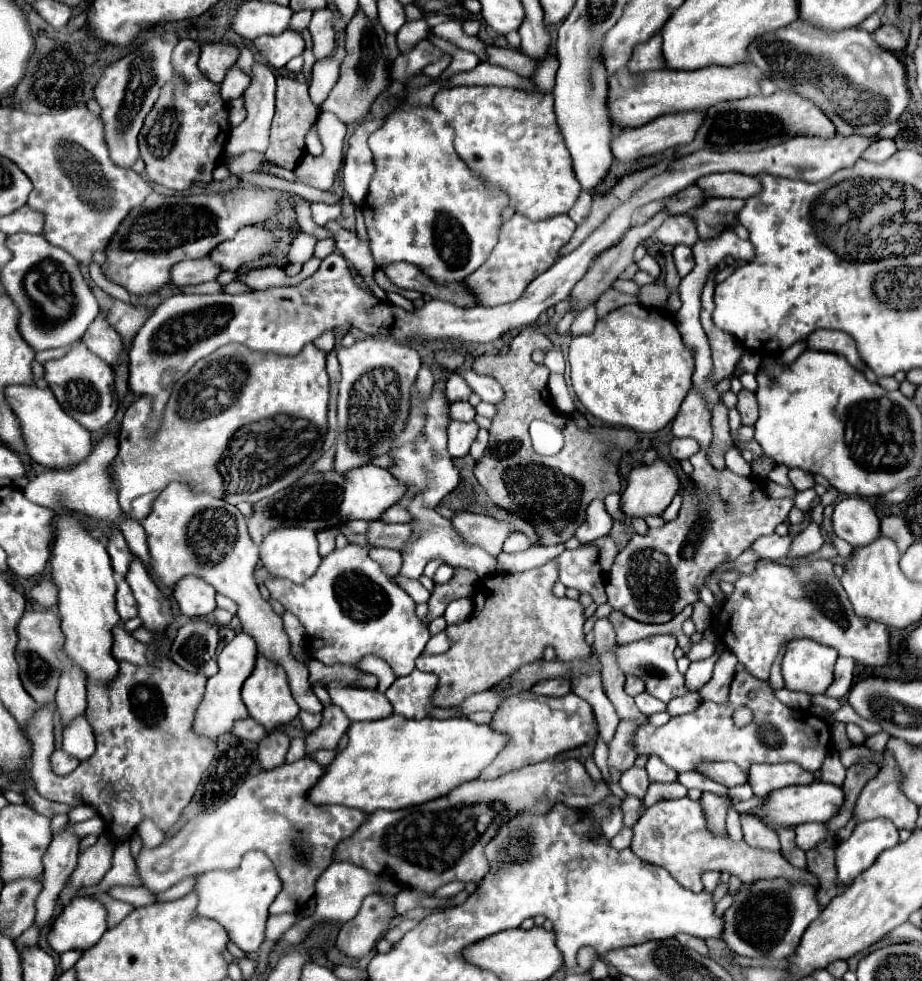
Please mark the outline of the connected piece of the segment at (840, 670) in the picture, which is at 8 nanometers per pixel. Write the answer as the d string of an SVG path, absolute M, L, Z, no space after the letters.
M838 657L836 671L834 671L834 683L828 687L826 695L842 699L852 687L852 673L854 673L854 661L850 661L850 657Z

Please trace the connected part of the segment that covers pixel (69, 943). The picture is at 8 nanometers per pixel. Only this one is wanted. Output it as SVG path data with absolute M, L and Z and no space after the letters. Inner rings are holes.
M76 897L52 923L48 941L54 951L90 949L108 929L106 907L94 897Z

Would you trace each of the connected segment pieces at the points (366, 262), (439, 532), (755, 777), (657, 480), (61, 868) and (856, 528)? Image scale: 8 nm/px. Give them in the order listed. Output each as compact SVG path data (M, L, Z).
M330 221L330 223L326 225L326 229L330 229L330 231L336 235L336 247L338 247L338 251L354 265L354 269L358 271L358 275L368 283L370 291L372 291L378 299L386 301L386 293L384 293L382 289L378 289L378 285L376 285L376 281L374 281L374 273L376 273L378 269L376 269L376 263L372 261L374 257L372 257L372 253L370 253L368 241L360 239L356 231L346 231L346 229L338 227L334 221Z
M420 495L412 497L408 503L406 503L406 511L412 515L412 519L408 521L408 525L412 527L412 535L408 537L406 545L402 547L402 569L400 569L400 577L408 577L408 579L418 579L426 567L426 563L432 559L432 557L438 557L442 559L444 563L452 565L452 567L466 567L466 569L472 569L476 571L480 577L484 575L490 575L496 571L496 559L486 553L484 549L478 549L478 547L470 547L462 541L462 537L458 537L458 533L454 535L454 531L450 529L450 523L448 519L442 519L434 509L430 509L424 499Z
M778 763L778 765L752 765L748 783L754 789L754 795L766 797L776 789L790 785L808 785L814 781L812 773L806 773L800 765Z
M656 459L654 463L636 465L628 475L628 487L622 493L622 509L630 517L660 515L680 493L682 481L678 471Z
M66 825L66 829L56 835L44 855L44 875L42 875L42 891L40 895L36 897L36 919L34 919L34 925L38 927L38 931L46 931L52 923L52 917L54 917L54 907L56 907L56 901L58 901L58 895L60 891L66 887L68 879L70 879L70 873L76 869L76 863L78 863L78 837L72 837L72 833L68 831L70 825Z
M846 497L834 507L834 533L852 547L862 547L880 535L880 521L868 499Z

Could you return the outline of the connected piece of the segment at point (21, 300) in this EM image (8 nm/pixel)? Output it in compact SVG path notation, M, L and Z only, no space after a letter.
M14 233L6 237L6 247L12 251L12 259L2 269L2 283L10 293L10 299L20 309L20 333L34 351L52 347L66 347L82 339L88 325L98 315L98 303L94 293L82 279L78 261L64 249L48 243L44 235Z

